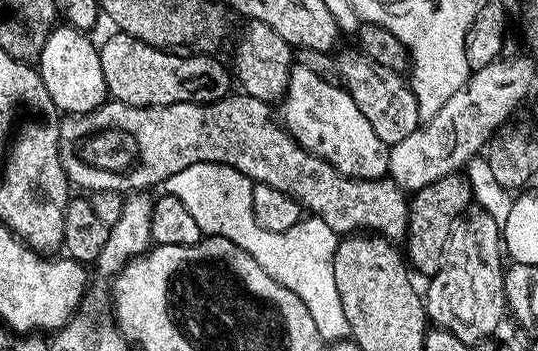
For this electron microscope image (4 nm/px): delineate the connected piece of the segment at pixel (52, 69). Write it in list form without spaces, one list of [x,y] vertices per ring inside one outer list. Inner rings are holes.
[[[65,23],[59,24],[48,35],[36,62],[54,108],[62,115],[90,113],[108,100],[104,71],[100,68],[99,46],[93,45],[86,37],[89,36],[83,30],[73,29]]]

